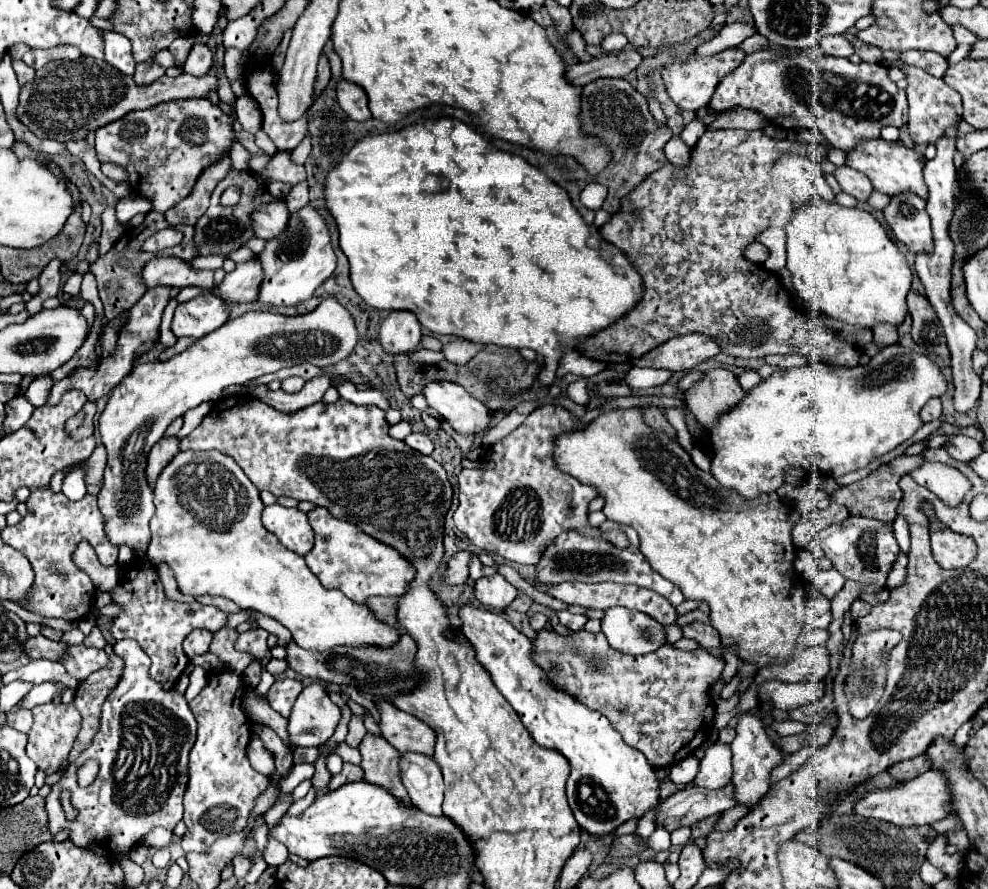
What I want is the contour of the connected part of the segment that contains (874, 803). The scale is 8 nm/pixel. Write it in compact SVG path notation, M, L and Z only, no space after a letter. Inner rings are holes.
M925 771L919 777L897 781L897 785L889 785L889 789L869 789L861 797L857 797L853 813L883 819L897 827L913 827L913 825L931 825L933 821L939 821L945 815L949 815L949 809L945 807L947 803L951 803L951 795L945 775L937 771Z

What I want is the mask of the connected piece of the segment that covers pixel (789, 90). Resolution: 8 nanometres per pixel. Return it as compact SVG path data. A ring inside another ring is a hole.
M761 49L743 59L743 63L727 73L709 107L717 113L735 107L753 109L769 121L781 123L785 129L817 127L833 147L853 149L857 139L879 137L883 125L901 127L907 123L907 97L879 63L851 63L829 55L815 57L809 49Z

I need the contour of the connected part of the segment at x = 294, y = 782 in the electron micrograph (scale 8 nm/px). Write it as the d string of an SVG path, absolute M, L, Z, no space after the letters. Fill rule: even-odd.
M303 763L303 765L293 765L293 767L289 769L289 773L279 781L279 797L291 793L301 781L311 779L311 777L313 777L313 765L307 765L307 763Z

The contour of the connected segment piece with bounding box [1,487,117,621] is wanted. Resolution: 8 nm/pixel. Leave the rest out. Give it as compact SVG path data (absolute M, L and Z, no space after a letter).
M47 487L35 489L35 491L31 491L31 495L27 499L27 515L17 525L5 527L1 531L1 535L3 535L3 541L9 547L21 551L29 559L33 569L35 569L33 589L29 589L27 599L23 601L23 607L27 611L35 613L35 615L41 615L41 617L59 617L59 619L67 619L67 621L81 621L83 617L87 617L91 613L91 609L93 609L93 595L95 595L93 581L89 579L87 573L77 569L73 559L71 559L75 547L81 541L89 541L91 545L95 545L95 553L99 555L99 561L103 565L117 563L117 547L111 545L111 541L107 539L107 535L103 531L103 517L101 517L99 507L97 507L97 497L89 495L89 493L81 501L69 501L63 493L53 493Z

